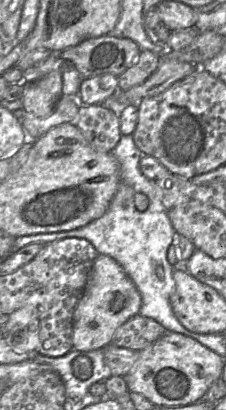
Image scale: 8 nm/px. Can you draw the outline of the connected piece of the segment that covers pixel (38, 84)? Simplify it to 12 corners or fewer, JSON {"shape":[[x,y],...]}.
{"shape":[[62,70],[25,84],[29,115],[47,117],[62,96]]}

